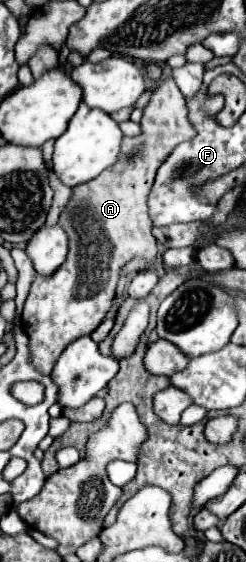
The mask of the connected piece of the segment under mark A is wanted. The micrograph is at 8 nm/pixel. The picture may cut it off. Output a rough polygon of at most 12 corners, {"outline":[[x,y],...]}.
{"outline":[[163,78],[141,134],[59,216],[67,260],[35,278],[21,316],[53,370],[115,298],[119,270],[157,256],[147,196],[191,140]]}

